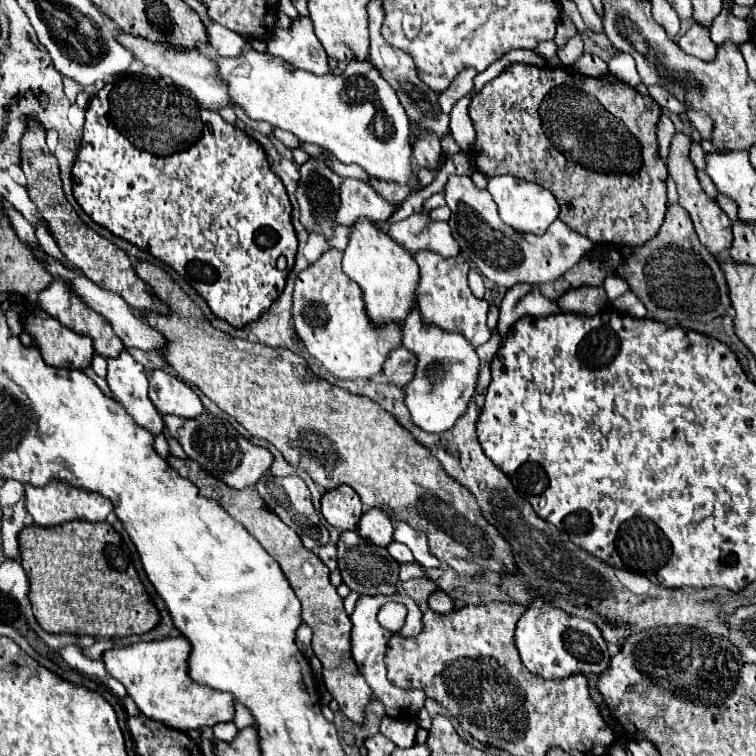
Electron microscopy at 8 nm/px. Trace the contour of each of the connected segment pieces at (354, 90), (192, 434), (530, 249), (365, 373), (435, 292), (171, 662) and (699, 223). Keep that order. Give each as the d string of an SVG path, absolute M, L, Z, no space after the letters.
M251 48L237 58L217 58L215 64L219 68L219 74L229 80L231 100L237 106L241 106L253 120L271 122L281 130L293 132L301 142L319 144L343 164L359 164L361 168L367 170L369 176L407 184L413 190L417 190L415 186L417 180L413 176L413 166L411 166L413 148L409 144L411 126L409 126L407 114L403 112L403 106L399 104L395 92L391 92L391 86L379 76L379 72L375 72L375 66L371 66L371 62L353 60L347 64L347 70L339 76L335 74L317 76L317 74L299 70L277 56L263 54Z
M203 412L203 416L197 418L181 418L181 416L173 416L173 414L163 414L165 426L171 432L171 436L175 440L179 440L179 444L183 446L185 454L199 462L199 466L207 472L211 472L211 476L219 478L221 482L225 482L231 488L247 488L253 486L271 466L273 462L273 454L263 448L263 446L255 446L251 444L245 436L241 436L229 420L221 418L221 416L213 416L211 412Z
M449 176L445 184L445 200L451 208L449 226L461 246L463 256L497 286L511 288L519 282L527 282L533 286L553 282L593 250L591 240L579 236L561 220L555 220L543 236L507 228L507 224L499 220L491 194L485 188L477 188L469 176Z
M331 248L297 276L293 324L305 350L333 376L343 380L367 380L379 374L387 356L401 346L403 328L399 324L383 324L383 328L371 324L359 284L341 272L341 256L341 250Z
M421 250L415 252L415 262L419 264L419 284L415 290L417 308L421 310L421 316L425 322L433 322L443 330L449 332L461 332L471 340L471 344L481 346L491 338L491 330L487 328L487 310L489 304L485 300L477 300L467 284L467 262L463 256L457 258L443 258L437 252Z
M169 636L169 638L163 638L163 640L139 642L139 644L127 646L127 648L107 650L103 654L103 662L105 662L107 672L127 688L129 696L135 700L135 704L141 708L141 712L147 718L165 722L165 724L169 724L173 728L179 728L179 730L201 728L201 726L215 726L217 722L231 722L235 718L233 694L219 692L219 690L213 690L209 686L193 682L189 678L189 672L187 672L189 652L191 652L191 644L189 644L189 640L185 636Z
M675 132L675 138L671 140L671 148L669 148L669 156L667 156L667 168L669 168L669 176L675 180L677 184L677 190L679 190L679 204L687 210L687 214L691 216L693 220L693 226L695 226L695 232L701 240L703 246L709 248L709 252L713 252L715 256L719 252L725 252L731 248L731 240L733 240L733 234L731 234L731 220L727 218L727 214L719 208L717 200L709 198L701 184L699 184L699 178L697 178L697 170L689 158L689 148L691 148L691 136L683 134L683 132Z

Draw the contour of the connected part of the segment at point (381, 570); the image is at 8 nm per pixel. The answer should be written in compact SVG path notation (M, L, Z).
M343 532L337 542L337 556L339 556L339 572L343 576L343 582L359 592L359 594L397 594L397 582L399 582L399 562L393 560L387 552L387 548L379 548L367 540L363 540L357 532Z

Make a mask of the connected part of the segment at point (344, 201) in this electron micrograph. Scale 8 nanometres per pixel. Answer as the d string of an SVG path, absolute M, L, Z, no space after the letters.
M343 178L339 186L339 200L341 202L335 214L335 224L343 226L349 226L349 222L357 220L359 216L375 218L385 224L397 210L397 206L379 196L369 182L361 182L355 178Z

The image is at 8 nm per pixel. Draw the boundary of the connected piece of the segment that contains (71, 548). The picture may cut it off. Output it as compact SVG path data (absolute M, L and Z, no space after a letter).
M71 520L53 528L33 524L19 534L19 548L23 568L31 582L29 600L33 606L33 614L45 632L67 632L75 636L91 636L89 632L105 632L109 636L99 638L119 638L119 634L145 634L159 624L161 616L139 580L139 574L129 558L129 550L123 544L121 534L115 532L109 522Z

